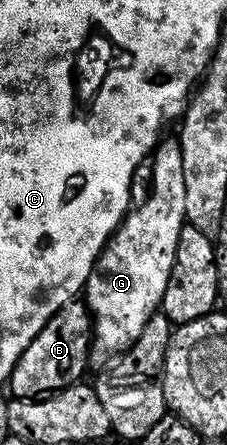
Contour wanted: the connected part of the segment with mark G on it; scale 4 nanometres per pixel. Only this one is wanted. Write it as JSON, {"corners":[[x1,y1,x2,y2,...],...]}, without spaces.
{"corners":[[163,141,152,158,154,194,140,208,135,207,120,225,94,266,84,291,92,317,94,339,91,363,109,363,138,342,151,318,159,313,175,267,180,232,187,225,184,158,181,143]]}

